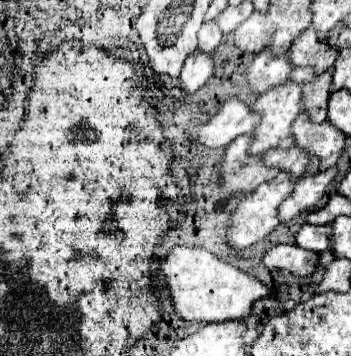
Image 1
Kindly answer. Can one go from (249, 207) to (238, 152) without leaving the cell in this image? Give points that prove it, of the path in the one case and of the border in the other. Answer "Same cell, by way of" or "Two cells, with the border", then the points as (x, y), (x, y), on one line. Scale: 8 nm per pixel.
Two cells, with the border (245, 195), (257, 190), (258, 186), (261, 186), (264, 182), (269, 182), (276, 178), (281, 171)

